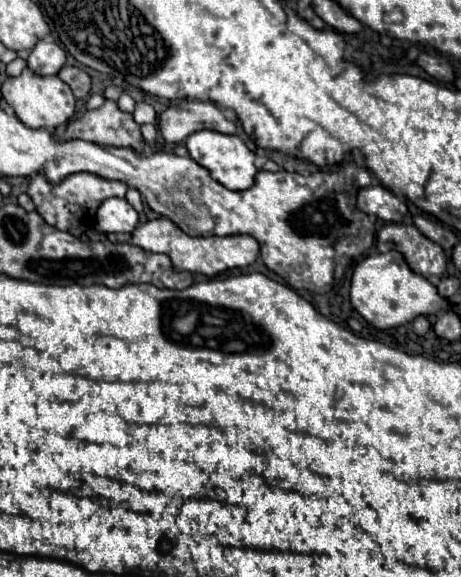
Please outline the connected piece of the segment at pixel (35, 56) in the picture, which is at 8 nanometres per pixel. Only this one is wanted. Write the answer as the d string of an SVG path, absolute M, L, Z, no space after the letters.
M39 41L29 53L27 65L37 75L57 75L61 67L65 67L65 61L67 61L67 53L61 45Z

